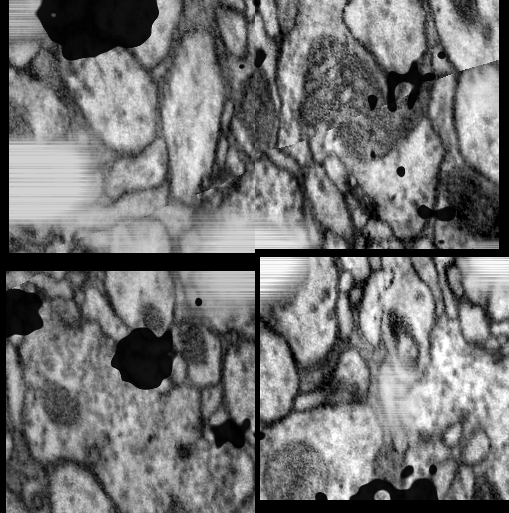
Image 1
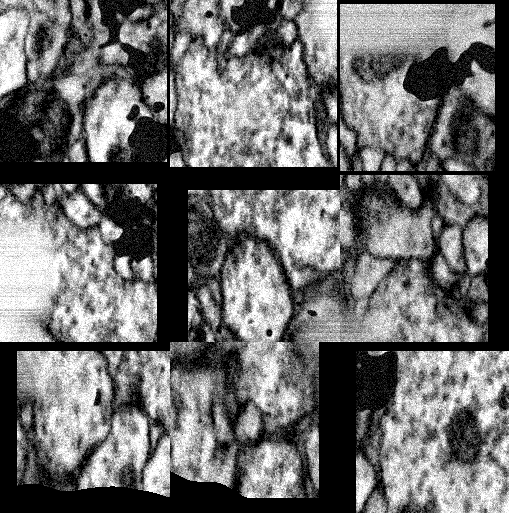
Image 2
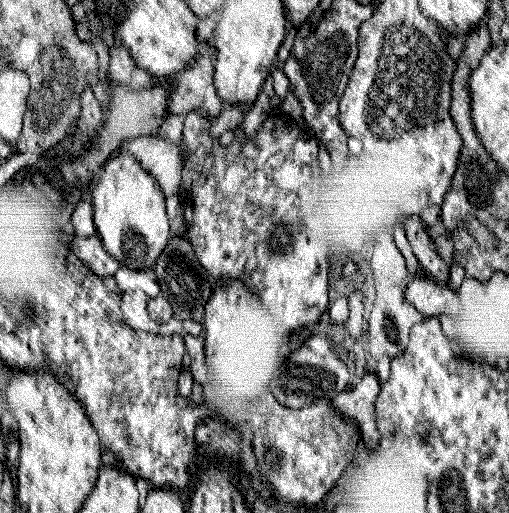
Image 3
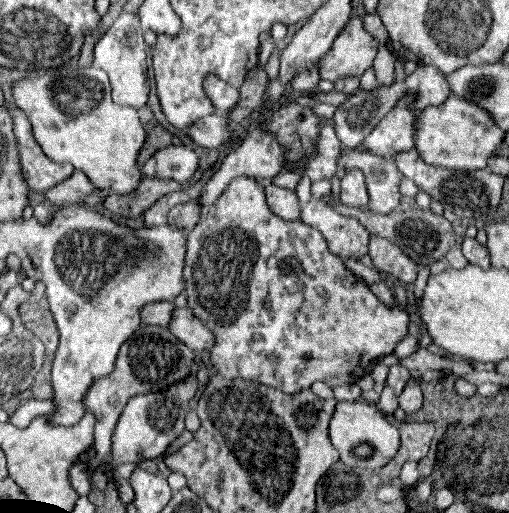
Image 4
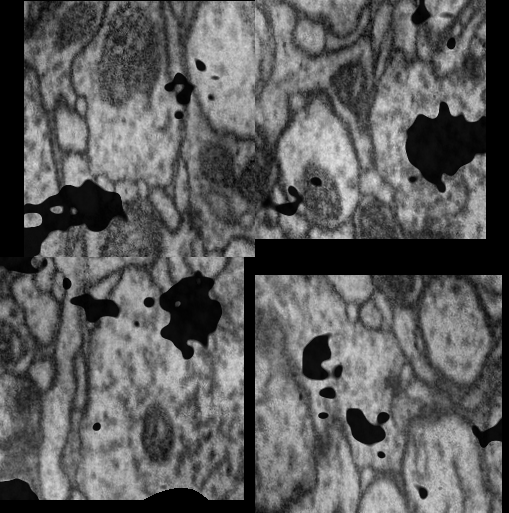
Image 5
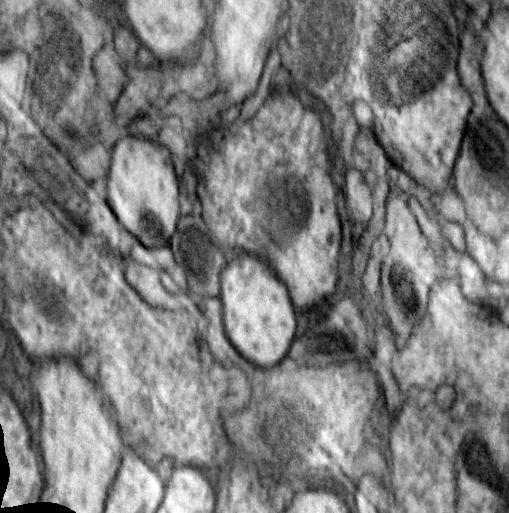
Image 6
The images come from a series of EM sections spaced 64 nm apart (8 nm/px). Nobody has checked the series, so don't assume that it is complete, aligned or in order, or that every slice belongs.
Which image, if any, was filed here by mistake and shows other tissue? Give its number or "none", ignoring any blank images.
4

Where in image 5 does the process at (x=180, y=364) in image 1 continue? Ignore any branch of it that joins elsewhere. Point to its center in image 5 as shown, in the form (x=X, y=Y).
(x=370, y=317)

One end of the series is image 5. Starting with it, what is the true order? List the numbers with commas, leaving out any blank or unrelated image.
5, 2, 3, 6, 1

